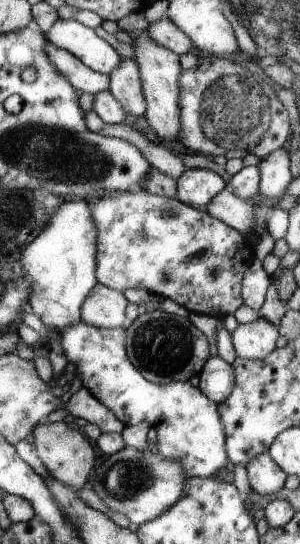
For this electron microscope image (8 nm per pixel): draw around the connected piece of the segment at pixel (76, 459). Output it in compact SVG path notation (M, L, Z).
M42 420L41 424L38 423L33 428L31 435L33 435L32 442L37 450L38 458L46 467L47 472L57 481L63 482L75 491L81 491L94 468L96 452L92 448L92 444L78 432L78 428L74 430L74 428L70 428L70 424L64 424L64 421L50 423Z

